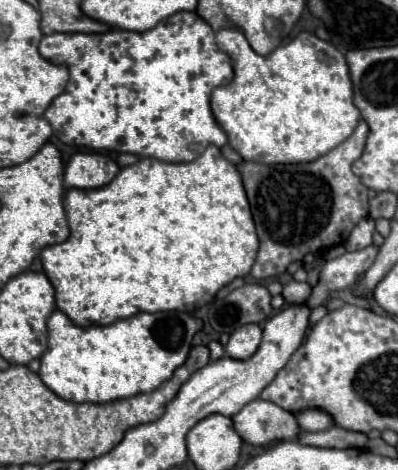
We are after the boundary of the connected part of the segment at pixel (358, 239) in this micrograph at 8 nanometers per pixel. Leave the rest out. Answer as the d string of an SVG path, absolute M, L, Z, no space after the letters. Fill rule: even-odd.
M365 216L351 232L349 240L345 242L345 248L347 250L359 250L359 248L367 248L371 244L371 238L373 238L373 232L375 232L375 220L371 216Z

